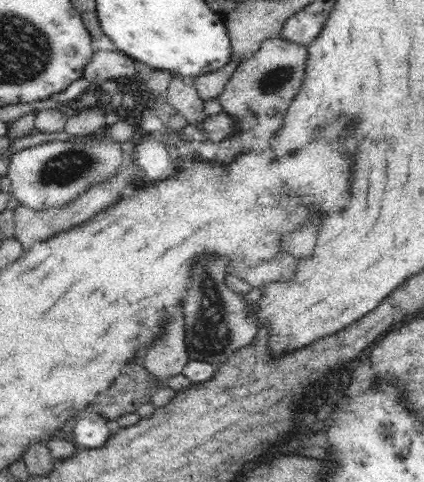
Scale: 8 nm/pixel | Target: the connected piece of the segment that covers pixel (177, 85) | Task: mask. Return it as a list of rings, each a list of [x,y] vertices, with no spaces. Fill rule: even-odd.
[[[180,76],[170,79],[165,88],[165,99],[176,108],[176,115],[182,116],[188,123],[200,123],[208,117],[202,114],[203,102],[199,99],[191,80]]]

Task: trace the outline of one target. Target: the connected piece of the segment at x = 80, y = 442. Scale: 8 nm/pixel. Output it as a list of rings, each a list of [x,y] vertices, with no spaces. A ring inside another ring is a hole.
[[[86,410],[80,420],[76,420],[73,435],[79,448],[100,448],[108,442],[115,427],[102,413]]]

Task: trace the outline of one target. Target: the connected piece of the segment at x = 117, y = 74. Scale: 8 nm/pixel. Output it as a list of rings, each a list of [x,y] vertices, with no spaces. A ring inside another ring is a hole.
[[[97,50],[84,65],[80,79],[90,82],[92,89],[106,80],[136,77],[136,62],[122,52]]]

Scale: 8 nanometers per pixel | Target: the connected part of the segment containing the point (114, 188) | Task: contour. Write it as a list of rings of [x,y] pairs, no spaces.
[[[127,142],[122,144],[124,162],[118,170],[118,174],[114,178],[110,178],[104,184],[98,184],[94,188],[90,188],[86,194],[82,194],[78,200],[74,200],[72,204],[68,204],[66,208],[51,208],[44,211],[37,211],[24,205],[19,205],[13,211],[14,216],[14,234],[13,238],[17,240],[22,247],[22,250],[30,248],[33,244],[45,241],[50,237],[56,236],[58,233],[65,231],[90,220],[96,213],[103,208],[111,205],[121,197],[121,190],[128,184],[127,182],[127,167],[129,166],[130,155],[135,151],[135,144]]]

